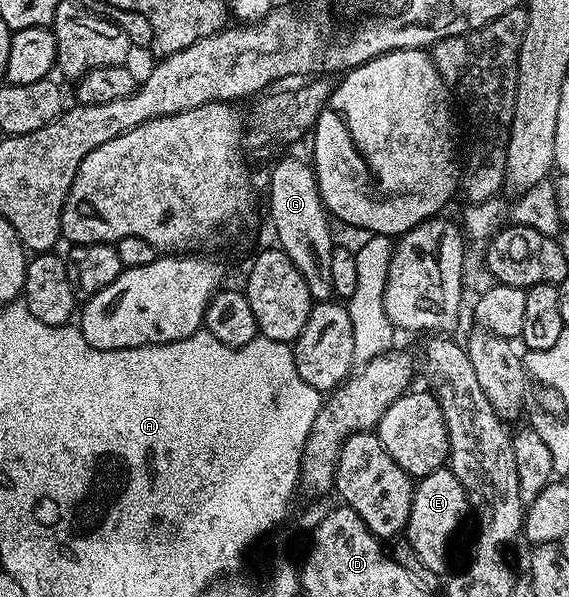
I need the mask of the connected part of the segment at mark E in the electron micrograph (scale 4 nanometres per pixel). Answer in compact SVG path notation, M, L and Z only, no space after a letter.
M449 467L432 471L415 484L412 511L408 515L408 523L404 530L405 540L412 543L420 563L428 567L428 571L439 575L445 574L446 560L450 557L450 540L458 533L462 520L467 520L470 504L466 498L464 487L460 487L460 479Z

